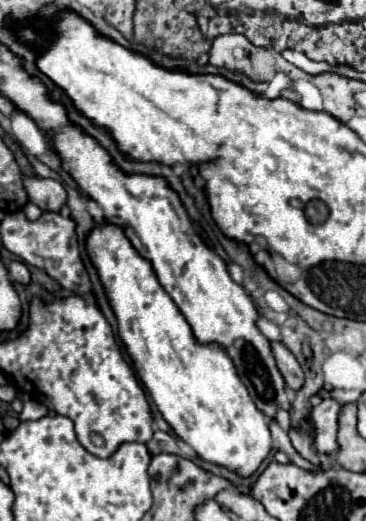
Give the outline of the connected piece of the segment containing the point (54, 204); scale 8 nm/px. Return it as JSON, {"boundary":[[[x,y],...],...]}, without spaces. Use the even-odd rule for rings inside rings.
{"boundary":[[[25,178],[23,180],[29,200],[43,212],[59,212],[67,204],[67,192],[57,180],[49,178]]]}

